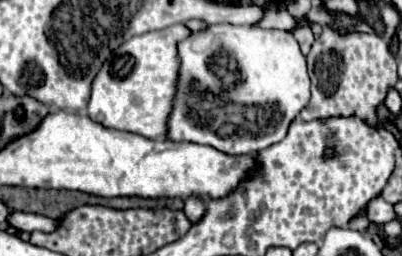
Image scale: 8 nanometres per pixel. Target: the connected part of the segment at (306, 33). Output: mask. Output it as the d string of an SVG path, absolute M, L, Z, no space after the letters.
M297 27L297 29L293 31L293 35L295 35L295 39L299 41L301 51L307 55L309 49L311 49L311 45L313 45L313 33L311 33L311 27Z

